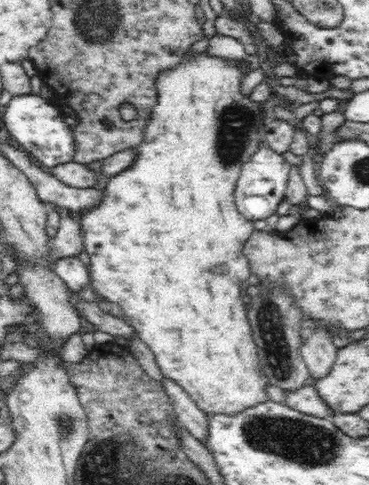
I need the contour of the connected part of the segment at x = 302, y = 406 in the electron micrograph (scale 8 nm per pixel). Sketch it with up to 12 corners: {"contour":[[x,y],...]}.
{"contour":[[312,383],[288,392],[285,404],[319,419],[338,414]]}

